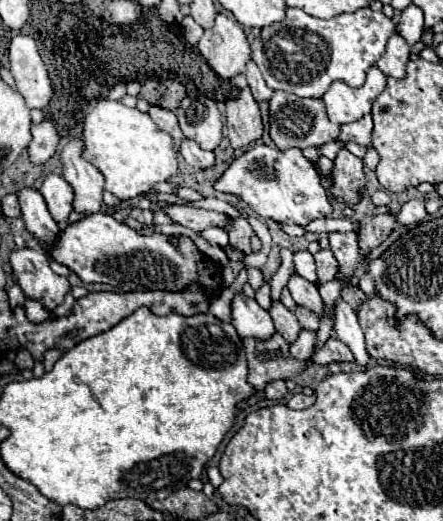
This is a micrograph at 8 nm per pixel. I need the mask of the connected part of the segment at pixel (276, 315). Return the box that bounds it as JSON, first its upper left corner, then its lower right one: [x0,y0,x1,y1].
[270,303,300,343]

